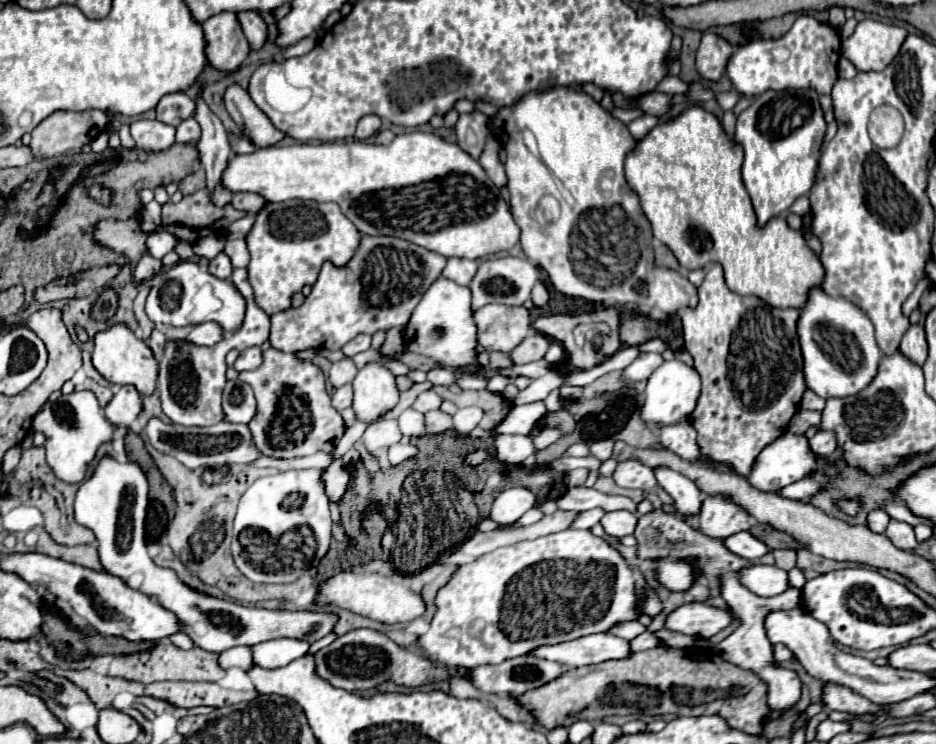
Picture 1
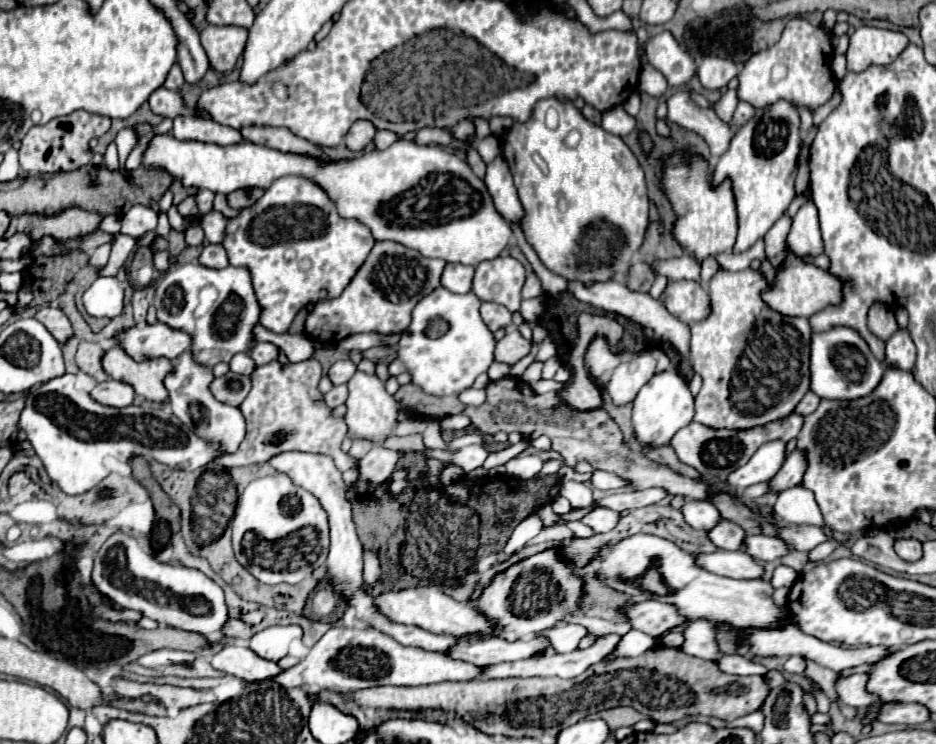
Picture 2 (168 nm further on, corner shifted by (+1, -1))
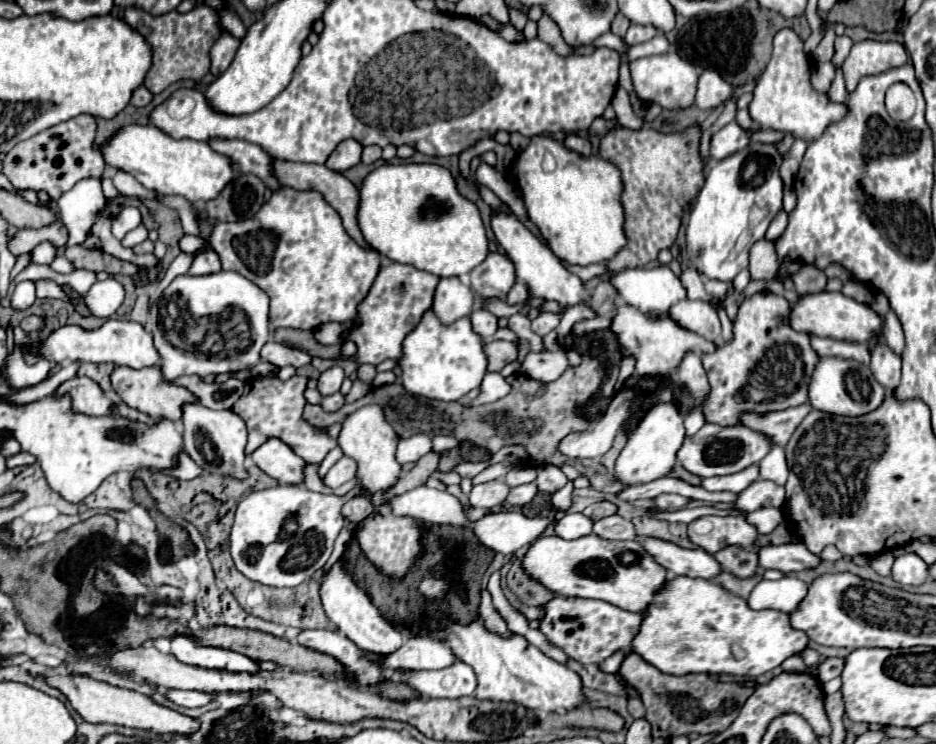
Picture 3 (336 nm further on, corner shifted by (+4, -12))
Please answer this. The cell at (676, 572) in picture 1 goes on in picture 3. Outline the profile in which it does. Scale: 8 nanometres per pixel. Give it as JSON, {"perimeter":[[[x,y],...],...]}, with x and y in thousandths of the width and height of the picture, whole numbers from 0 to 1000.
{"perimeter":[[[638,719],[614,727],[604,727],[599,722],[574,724],[559,754],[559,765],[595,800],[642,805],[681,824],[689,824],[698,802],[715,781],[713,765],[700,757],[700,749],[689,741],[683,724],[644,727]]]}

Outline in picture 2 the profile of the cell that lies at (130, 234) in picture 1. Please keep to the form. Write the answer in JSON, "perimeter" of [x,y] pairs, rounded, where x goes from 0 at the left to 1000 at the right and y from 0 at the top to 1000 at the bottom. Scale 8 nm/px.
{"perimeter":[[[71,280],[71,285],[62,285],[62,290],[41,290],[41,288],[32,288],[32,290],[15,290],[13,301],[11,301],[11,312],[6,312],[6,317],[15,315],[15,312],[28,312],[41,323],[43,317],[58,317],[58,320],[83,320],[92,312],[98,312],[105,306],[109,290],[105,290],[103,285],[94,285],[88,280]]]}

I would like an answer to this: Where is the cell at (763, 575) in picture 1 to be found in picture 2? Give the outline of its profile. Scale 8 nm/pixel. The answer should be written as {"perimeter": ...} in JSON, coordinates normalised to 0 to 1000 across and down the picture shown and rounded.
{"perimeter":[[[763,739],[759,745],[744,747],[744,758],[748,763],[754,763],[761,772],[778,774],[778,777],[788,777],[788,780],[799,780],[799,777],[812,777],[816,772],[814,761],[808,758],[803,747],[797,742],[778,742],[778,739]]]}

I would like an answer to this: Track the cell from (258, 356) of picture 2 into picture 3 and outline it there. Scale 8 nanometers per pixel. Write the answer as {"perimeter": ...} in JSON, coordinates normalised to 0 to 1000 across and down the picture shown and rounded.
{"perimeter":[[[285,458],[279,469],[279,485],[285,485],[294,493],[313,491],[317,496],[317,493],[328,491],[332,485],[332,480],[322,469],[313,469],[313,466],[304,466],[300,461],[294,461],[294,458]]]}

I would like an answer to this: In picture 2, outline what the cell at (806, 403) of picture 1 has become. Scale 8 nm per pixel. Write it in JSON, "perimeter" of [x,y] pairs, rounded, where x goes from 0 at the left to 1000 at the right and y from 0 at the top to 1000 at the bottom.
{"perimeter":[[[861,527],[861,532],[853,540],[853,548],[848,548],[848,554],[855,559],[863,559],[865,554],[872,551],[874,543],[876,543],[876,535],[870,527]]]}

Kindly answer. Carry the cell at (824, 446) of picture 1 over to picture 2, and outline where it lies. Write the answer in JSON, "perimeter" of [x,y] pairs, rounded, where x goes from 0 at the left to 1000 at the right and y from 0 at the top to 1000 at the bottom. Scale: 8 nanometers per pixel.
{"perimeter":[[[848,605],[831,632],[831,640],[827,640],[827,645],[821,648],[821,659],[835,661],[840,656],[853,653],[857,648],[859,632],[861,632],[861,610],[857,605]]]}

